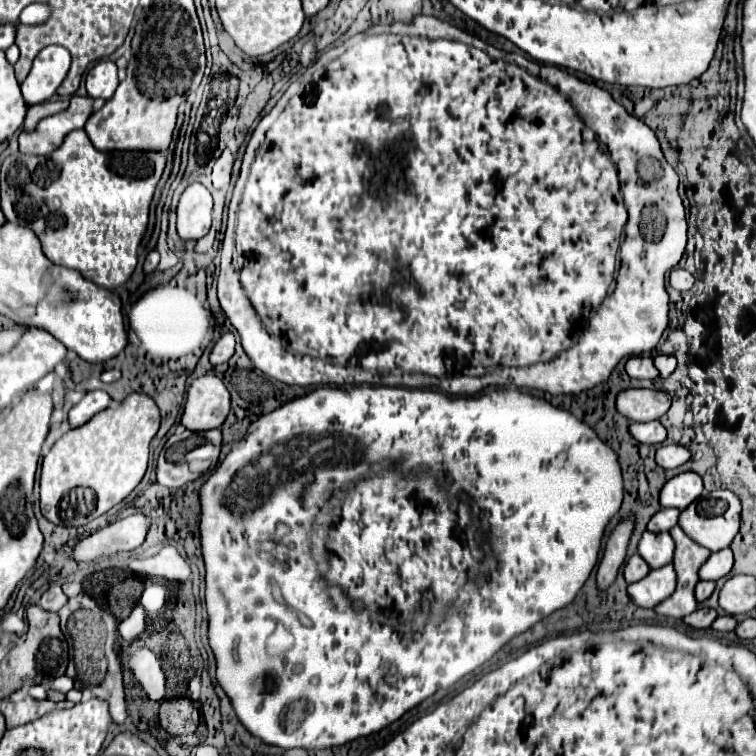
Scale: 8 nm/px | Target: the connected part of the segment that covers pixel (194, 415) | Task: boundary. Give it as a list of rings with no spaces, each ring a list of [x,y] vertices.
[[[206,374],[196,378],[186,392],[182,424],[188,430],[196,432],[220,428],[228,416],[228,410],[230,410],[228,388],[218,376]]]

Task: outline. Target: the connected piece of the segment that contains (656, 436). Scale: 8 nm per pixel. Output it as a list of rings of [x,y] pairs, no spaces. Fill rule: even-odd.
[[[646,422],[646,424],[632,424],[630,426],[632,438],[644,444],[662,444],[666,440],[666,428],[660,422]]]

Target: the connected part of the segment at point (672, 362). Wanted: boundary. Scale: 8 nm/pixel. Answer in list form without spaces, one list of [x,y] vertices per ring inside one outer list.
[[[656,354],[656,356],[654,356],[654,364],[656,364],[656,368],[660,370],[660,376],[666,378],[666,376],[670,376],[670,374],[674,372],[674,368],[676,368],[676,358],[674,358],[674,356],[660,356],[660,354]]]

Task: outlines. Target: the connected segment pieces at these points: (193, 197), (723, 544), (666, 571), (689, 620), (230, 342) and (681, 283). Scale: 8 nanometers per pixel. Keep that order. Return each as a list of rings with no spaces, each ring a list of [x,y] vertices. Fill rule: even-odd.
[[[190,184],[178,202],[178,234],[184,240],[198,240],[208,234],[212,222],[212,196],[202,184]]]
[[[714,490],[704,496],[700,496],[696,502],[692,502],[686,510],[680,514],[678,526],[700,546],[708,548],[710,552],[718,552],[722,548],[728,548],[734,540],[734,536],[740,530],[740,514],[742,514],[742,502],[740,498],[730,490]]]
[[[672,564],[662,566],[658,570],[650,570],[650,574],[628,586],[628,596],[640,608],[654,608],[662,600],[666,600],[676,588],[676,572]]]
[[[698,608],[696,612],[692,612],[692,614],[688,614],[686,618],[684,618],[684,622],[688,624],[688,626],[692,626],[692,628],[710,628],[712,626],[712,622],[716,620],[716,610],[712,610],[712,608]]]
[[[232,332],[222,334],[220,340],[214,344],[214,348],[212,348],[212,352],[210,352],[210,362],[212,362],[214,366],[228,362],[228,360],[232,358],[232,354],[234,354],[234,344],[236,344],[236,342],[234,342],[234,334],[232,334]]]
[[[676,268],[676,270],[670,272],[670,286],[676,288],[676,290],[686,292],[686,290],[690,290],[694,286],[694,276],[690,272],[686,272],[686,270]]]

